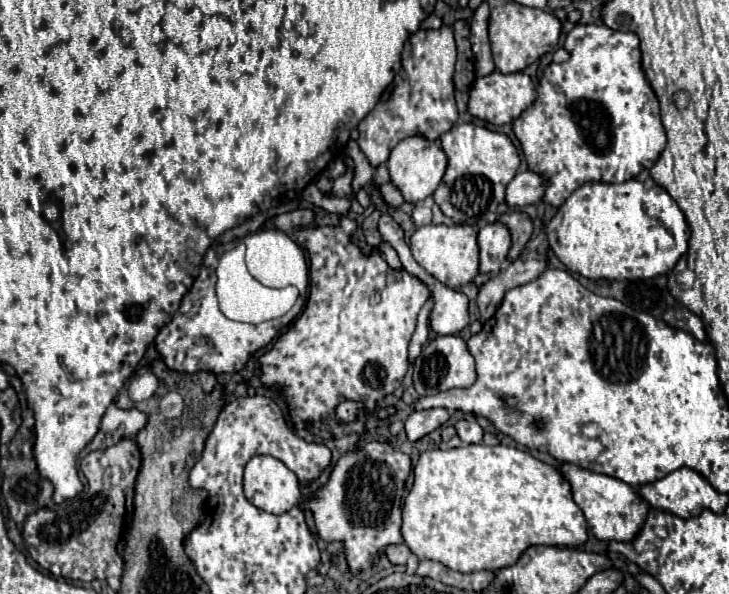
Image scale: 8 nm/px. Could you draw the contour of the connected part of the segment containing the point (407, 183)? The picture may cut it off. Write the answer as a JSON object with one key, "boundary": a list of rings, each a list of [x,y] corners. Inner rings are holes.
{"boundary":[[[410,136],[410,138],[402,140],[390,152],[390,160],[388,160],[386,166],[388,166],[388,172],[390,172],[392,184],[396,184],[396,188],[402,192],[404,200],[410,202],[410,204],[418,204],[424,198],[432,196],[434,190],[438,188],[440,180],[444,178],[446,156],[434,142],[428,142],[428,140],[420,138],[420,136]]]}

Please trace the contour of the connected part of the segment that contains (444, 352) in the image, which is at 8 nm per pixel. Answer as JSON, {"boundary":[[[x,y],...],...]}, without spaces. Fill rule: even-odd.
{"boundary":[[[438,336],[422,348],[422,354],[412,364],[414,388],[420,396],[432,396],[458,386],[472,386],[476,380],[474,358],[460,336]]]}

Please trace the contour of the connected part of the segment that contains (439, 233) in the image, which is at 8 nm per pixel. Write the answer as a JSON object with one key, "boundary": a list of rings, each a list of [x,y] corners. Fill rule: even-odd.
{"boundary":[[[422,226],[414,232],[410,240],[410,250],[414,260],[436,280],[446,284],[448,288],[458,288],[462,284],[472,282],[478,274],[478,242],[476,230],[472,226]]]}

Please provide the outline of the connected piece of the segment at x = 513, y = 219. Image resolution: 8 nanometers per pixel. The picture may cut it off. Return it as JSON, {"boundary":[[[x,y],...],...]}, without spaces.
{"boundary":[[[506,212],[498,218],[498,222],[502,222],[508,230],[510,230],[510,236],[512,236],[512,246],[510,246],[510,254],[508,258],[514,260],[520,256],[524,244],[530,240],[530,234],[532,234],[532,220],[528,214],[524,212]]]}

